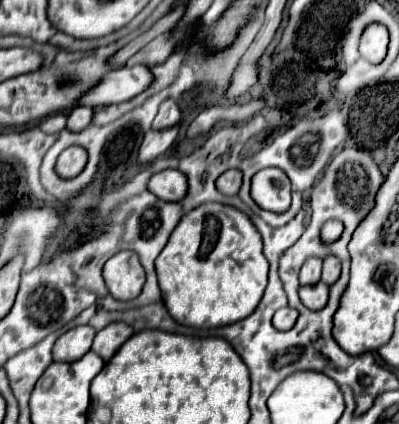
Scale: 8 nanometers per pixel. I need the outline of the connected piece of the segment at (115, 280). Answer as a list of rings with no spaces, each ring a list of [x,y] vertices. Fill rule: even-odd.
[[[120,251],[104,265],[108,293],[118,301],[132,301],[144,287],[144,269],[134,251]]]

